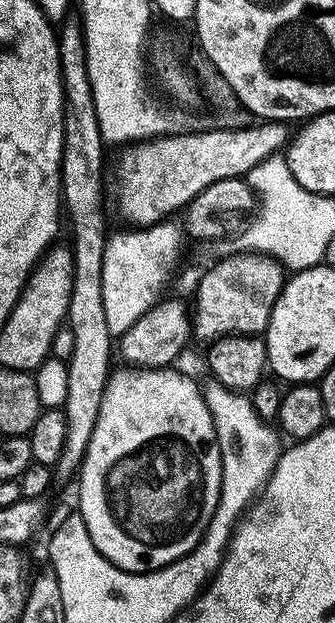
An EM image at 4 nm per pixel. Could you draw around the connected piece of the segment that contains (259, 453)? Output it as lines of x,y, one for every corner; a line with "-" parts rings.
214,381
204,382
201,390
213,417
213,429
221,449
223,484
219,494
220,504
224,508
246,508
260,494
263,484
277,465
281,454
280,432
268,420
257,417
246,394
230,391
225,385

